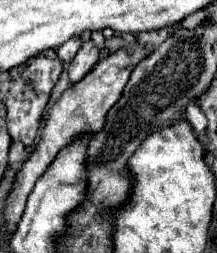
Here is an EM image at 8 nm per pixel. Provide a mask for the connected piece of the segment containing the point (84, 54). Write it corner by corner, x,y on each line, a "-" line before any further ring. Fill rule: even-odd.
89,40
89,42
85,42
85,44
81,46
81,50
77,52
77,56
75,56
73,62
69,64
69,80
71,80
71,84
75,84
75,82
79,82
81,78
85,78
97,62
99,62
99,50
97,50
97,46

